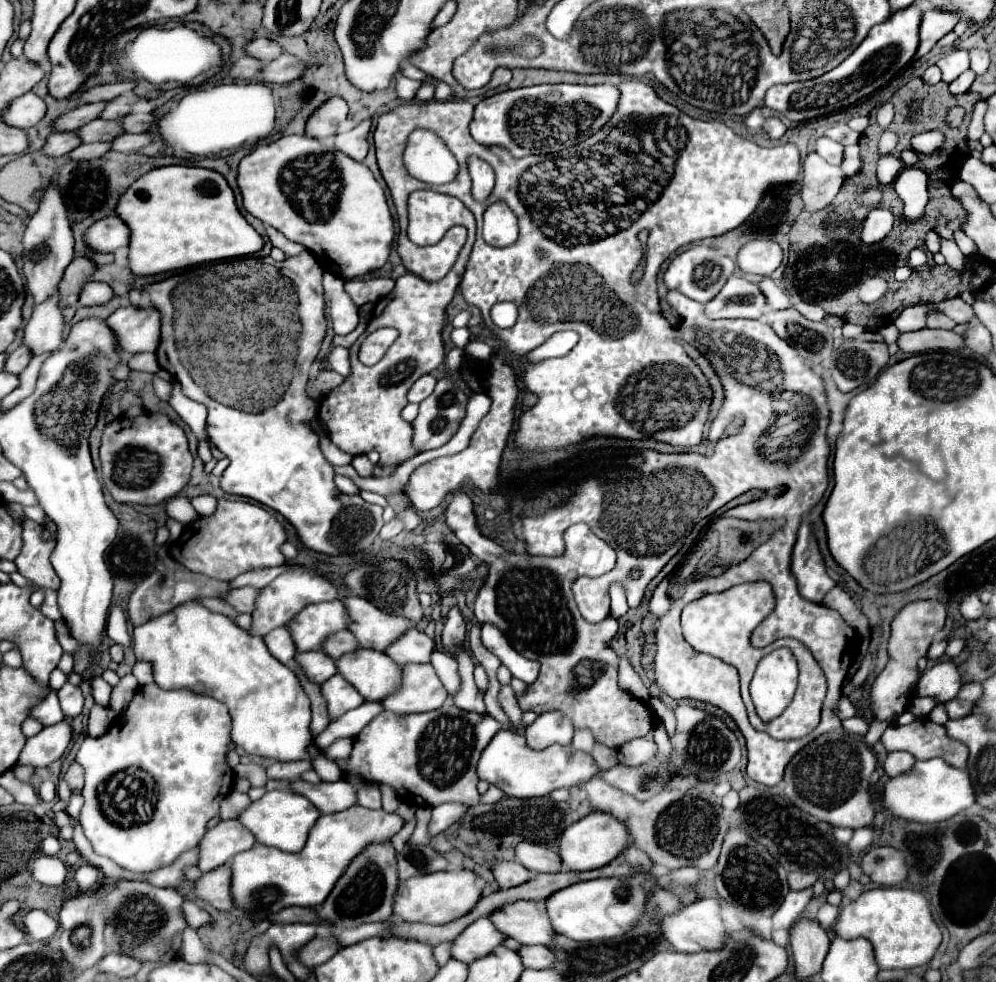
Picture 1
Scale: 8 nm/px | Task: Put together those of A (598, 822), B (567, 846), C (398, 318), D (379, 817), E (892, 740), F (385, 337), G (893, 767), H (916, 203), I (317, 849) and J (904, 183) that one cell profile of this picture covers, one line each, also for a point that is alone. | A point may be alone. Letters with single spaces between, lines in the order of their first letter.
A B
C
D I
E
F
G
H J

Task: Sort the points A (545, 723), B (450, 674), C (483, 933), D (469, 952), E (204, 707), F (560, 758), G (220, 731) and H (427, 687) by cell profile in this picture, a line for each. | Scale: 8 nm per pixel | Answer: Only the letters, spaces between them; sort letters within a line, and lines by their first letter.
A
B
C D
E G
F
H

